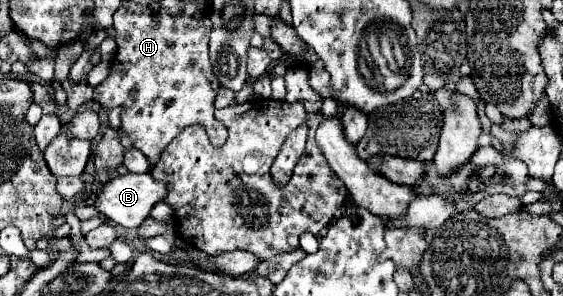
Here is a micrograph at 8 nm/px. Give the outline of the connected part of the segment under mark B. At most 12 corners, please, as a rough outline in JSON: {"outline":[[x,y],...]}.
{"outline":[[150,173],[118,175],[94,207],[116,225],[136,229],[166,185]]}

